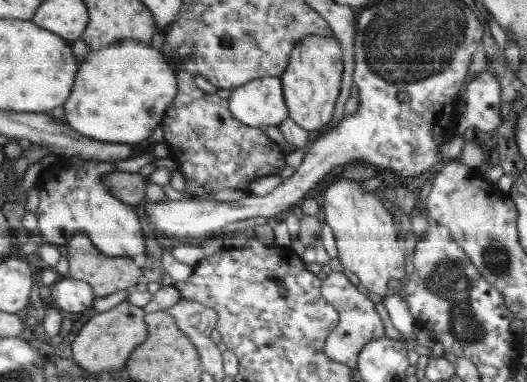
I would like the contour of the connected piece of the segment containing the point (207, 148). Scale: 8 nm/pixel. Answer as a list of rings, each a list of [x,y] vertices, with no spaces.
[[[185,58],[173,64],[178,70],[180,89],[165,114],[161,128],[171,160],[177,163],[178,171],[186,182],[186,187],[181,190],[185,198],[209,200],[214,190],[245,190],[247,184],[256,179],[279,175],[285,168],[285,160],[281,148],[267,138],[266,127],[247,126],[231,114],[227,99],[201,90]]]

